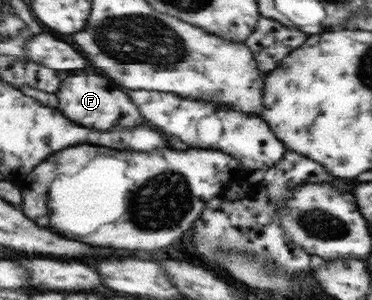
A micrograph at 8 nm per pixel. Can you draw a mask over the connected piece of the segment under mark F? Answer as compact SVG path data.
M73 74L71 78L63 80L61 90L56 92L59 96L59 108L67 118L73 118L75 122L81 122L81 126L93 126L97 130L111 130L117 124L123 124L127 128L145 124L139 106L129 98L127 92L119 90L109 78L105 76L87 76L87 74Z

